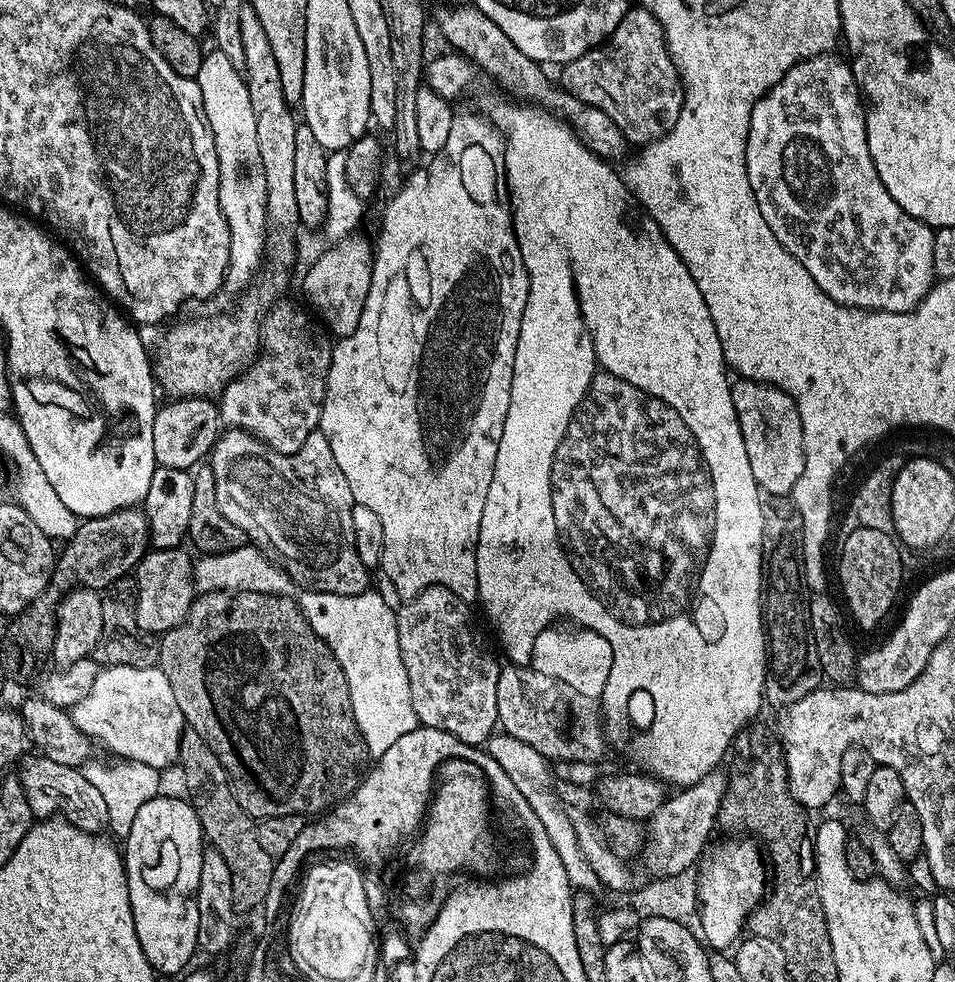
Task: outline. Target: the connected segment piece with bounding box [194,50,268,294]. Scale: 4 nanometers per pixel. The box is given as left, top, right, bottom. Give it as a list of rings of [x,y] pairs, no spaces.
[[[215,50],[205,55],[194,79],[198,82],[198,90],[202,90],[204,119],[210,126],[214,150],[218,154],[218,202],[230,226],[230,262],[224,288],[240,294],[257,279],[260,263],[265,263],[268,234],[266,182],[264,173],[260,171],[258,129],[254,122],[254,109],[250,106],[250,90],[243,72],[234,70],[230,58]]]

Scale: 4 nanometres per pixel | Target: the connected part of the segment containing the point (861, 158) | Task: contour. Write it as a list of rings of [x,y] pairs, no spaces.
[[[825,54],[800,60],[754,106],[746,138],[746,174],[750,178],[750,190],[754,190],[756,195],[758,210],[762,218],[766,218],[766,226],[774,230],[774,238],[778,238],[778,242],[787,252],[794,254],[794,258],[806,268],[810,278],[835,304],[841,304],[844,308],[863,308],[870,312],[910,312],[919,306],[934,283],[932,267],[934,266],[936,232],[927,224],[918,222],[906,214],[894,202],[894,198],[890,198],[886,186],[882,186],[878,178],[878,170],[874,170],[874,162],[866,146],[864,109],[860,89],[852,73],[852,65],[847,59],[839,60],[836,54]]]

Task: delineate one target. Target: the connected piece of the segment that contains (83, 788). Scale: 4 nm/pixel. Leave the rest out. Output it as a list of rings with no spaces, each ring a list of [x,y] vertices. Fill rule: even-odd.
[[[39,754],[23,761],[24,769],[18,772],[22,790],[26,790],[26,802],[30,802],[30,810],[36,818],[60,817],[73,824],[78,830],[100,834],[109,827],[106,801],[102,794],[90,782],[86,782],[83,771],[79,767],[67,768],[50,762],[50,758]],[[28,760],[28,761],[27,761]]]

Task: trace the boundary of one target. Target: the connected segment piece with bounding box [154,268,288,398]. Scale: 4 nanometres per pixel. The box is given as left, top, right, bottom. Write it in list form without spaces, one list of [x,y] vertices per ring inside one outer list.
[[[282,269],[266,272],[239,297],[240,305],[233,312],[176,324],[161,338],[156,352],[154,348],[154,375],[157,385],[163,391],[165,388],[169,397],[219,397],[225,386],[256,359],[260,351],[261,319],[288,284],[288,276]]]

